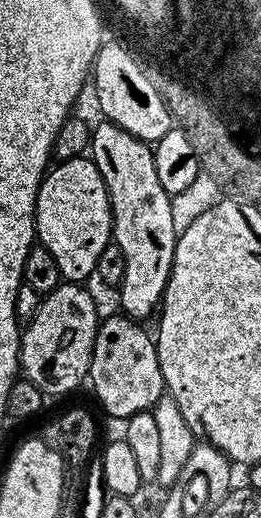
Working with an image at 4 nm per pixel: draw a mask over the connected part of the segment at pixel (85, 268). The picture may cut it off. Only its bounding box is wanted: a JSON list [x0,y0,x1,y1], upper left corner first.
[35,157,113,285]

